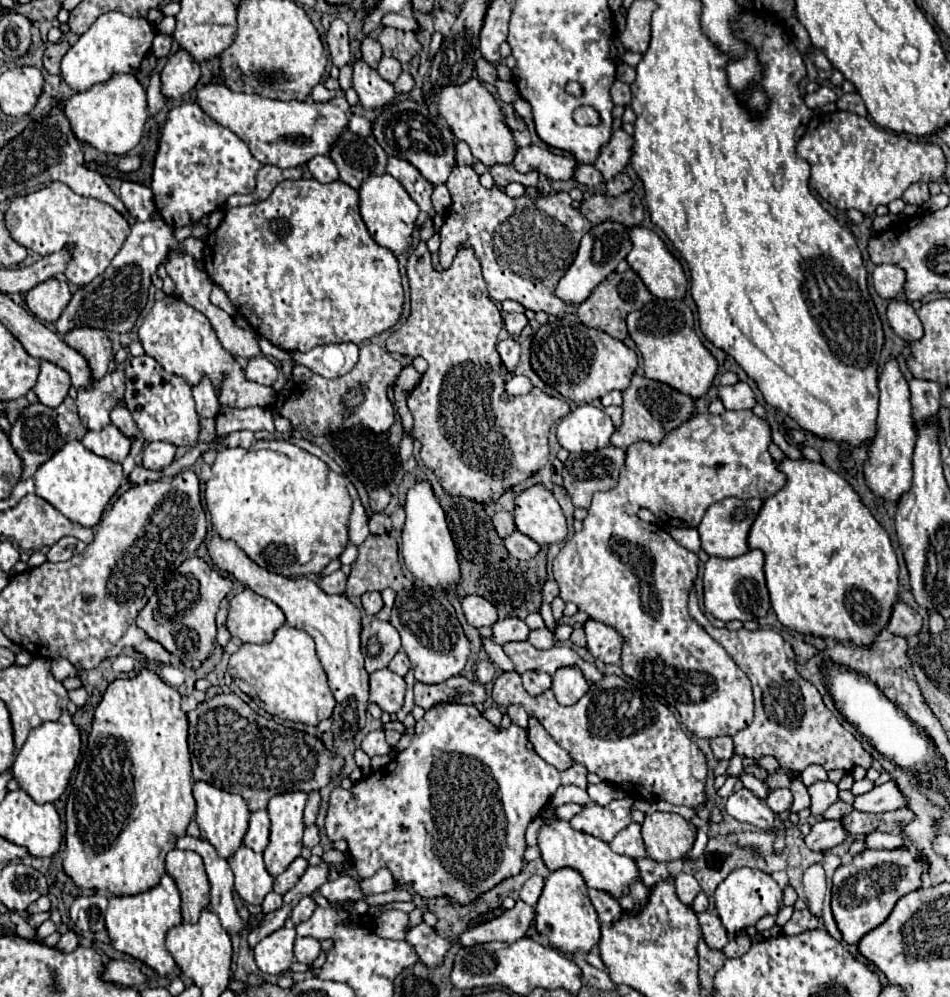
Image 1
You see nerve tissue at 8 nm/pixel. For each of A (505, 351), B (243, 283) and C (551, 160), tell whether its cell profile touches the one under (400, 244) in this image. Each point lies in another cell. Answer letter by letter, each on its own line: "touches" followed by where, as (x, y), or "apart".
A: apart
B: touches (368, 229)
C: apart

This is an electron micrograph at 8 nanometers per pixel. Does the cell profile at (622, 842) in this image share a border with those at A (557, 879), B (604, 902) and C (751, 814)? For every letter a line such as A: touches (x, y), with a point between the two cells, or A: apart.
A: apart
B: apart
C: apart

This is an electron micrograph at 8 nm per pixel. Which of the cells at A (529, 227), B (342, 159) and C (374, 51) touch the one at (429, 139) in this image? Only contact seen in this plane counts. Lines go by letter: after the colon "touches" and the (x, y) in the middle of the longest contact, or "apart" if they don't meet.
A: touches (449, 174)
B: touches (380, 145)
C: apart

